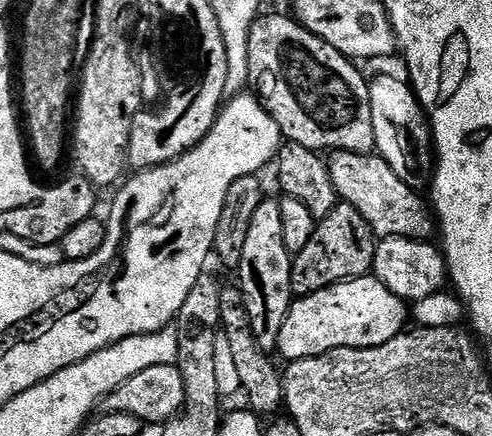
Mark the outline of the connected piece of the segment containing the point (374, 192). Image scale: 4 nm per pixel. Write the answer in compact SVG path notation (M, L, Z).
M333 152L328 157L331 182L338 197L344 203L355 206L359 214L371 226L374 236L402 236L405 240L432 241L435 236L435 217L430 205L420 200L418 193L380 154L355 154L354 152Z

